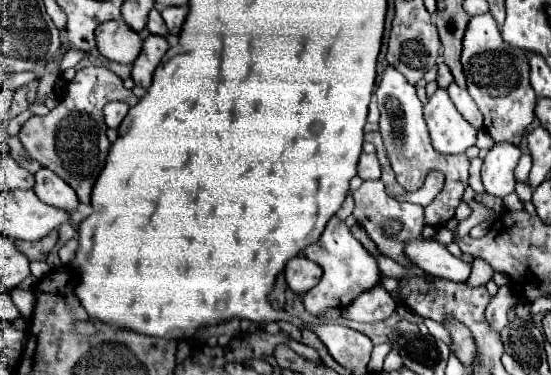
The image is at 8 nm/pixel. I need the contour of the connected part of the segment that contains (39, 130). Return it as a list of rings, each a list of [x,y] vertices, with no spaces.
[[[95,66],[81,68],[69,82],[59,106],[55,106],[47,116],[29,118],[19,132],[19,140],[25,146],[27,154],[41,166],[53,170],[59,178],[63,178],[77,192],[81,204],[89,204],[93,184],[99,178],[109,154],[111,144],[105,134],[107,126],[103,118],[103,106],[115,100],[129,106],[135,106],[135,102],[139,102],[139,98],[131,90],[127,90],[121,78],[111,70]]]

